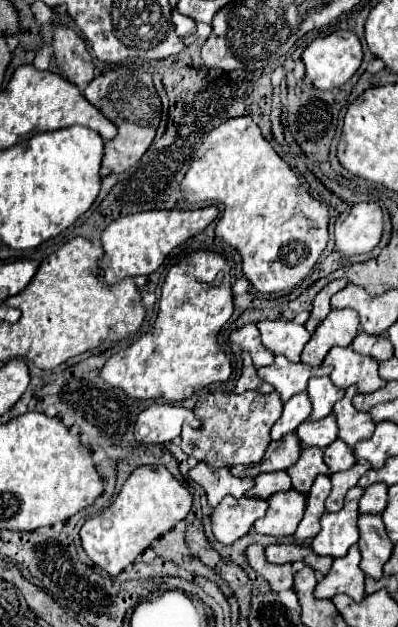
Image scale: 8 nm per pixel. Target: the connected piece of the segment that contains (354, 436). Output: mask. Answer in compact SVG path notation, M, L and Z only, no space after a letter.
M348 388L344 398L334 404L334 416L338 422L338 438L344 440L348 446L354 446L360 440L368 440L374 430L374 422L368 418L368 414L354 410L352 396L356 394L356 388Z

